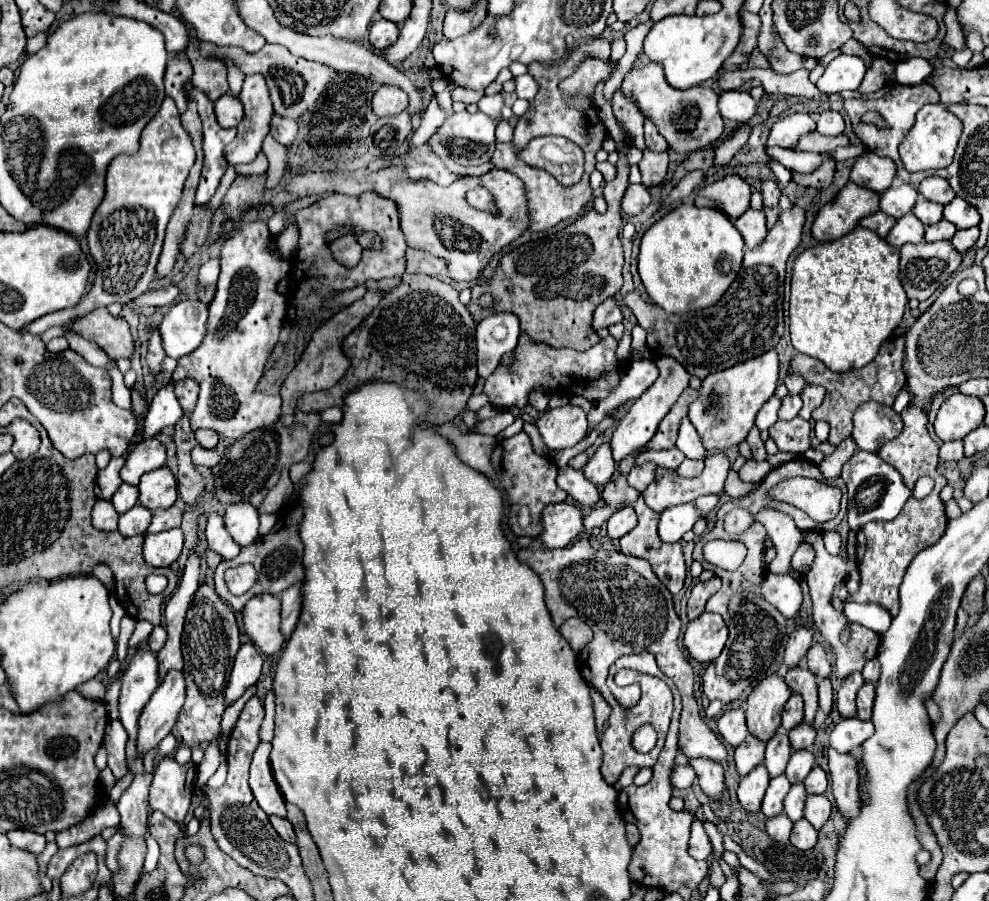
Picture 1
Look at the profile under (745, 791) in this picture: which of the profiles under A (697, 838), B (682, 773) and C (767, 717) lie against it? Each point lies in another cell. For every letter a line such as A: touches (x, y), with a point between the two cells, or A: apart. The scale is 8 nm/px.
A: apart
B: apart
C: apart

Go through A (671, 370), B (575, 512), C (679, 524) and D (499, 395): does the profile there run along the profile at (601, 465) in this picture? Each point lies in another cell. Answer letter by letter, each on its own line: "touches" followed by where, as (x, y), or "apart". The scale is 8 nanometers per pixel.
A: touches (612, 455)
B: apart
C: apart
D: apart

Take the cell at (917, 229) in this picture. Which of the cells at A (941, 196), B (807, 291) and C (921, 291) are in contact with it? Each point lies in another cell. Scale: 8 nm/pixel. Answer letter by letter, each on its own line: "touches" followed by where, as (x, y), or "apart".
A: apart
B: touches (891, 244)
C: touches (911, 243)

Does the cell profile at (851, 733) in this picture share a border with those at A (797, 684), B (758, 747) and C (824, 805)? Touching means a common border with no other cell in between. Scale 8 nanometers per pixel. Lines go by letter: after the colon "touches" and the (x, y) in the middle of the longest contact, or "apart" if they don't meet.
A: apart
B: apart
C: apart

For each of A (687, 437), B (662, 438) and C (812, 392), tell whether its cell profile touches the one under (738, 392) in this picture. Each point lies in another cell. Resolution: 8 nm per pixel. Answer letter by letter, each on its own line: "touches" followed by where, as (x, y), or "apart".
A: touches (697, 433)
B: touches (691, 403)
C: apart

